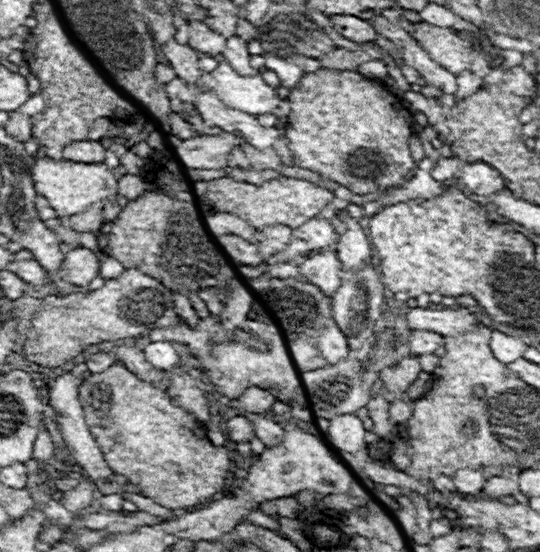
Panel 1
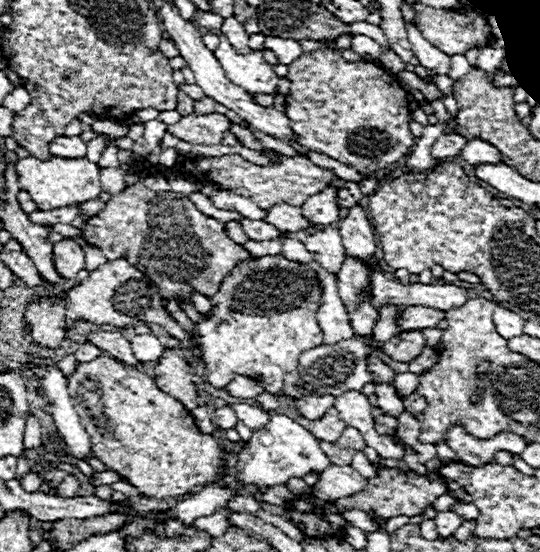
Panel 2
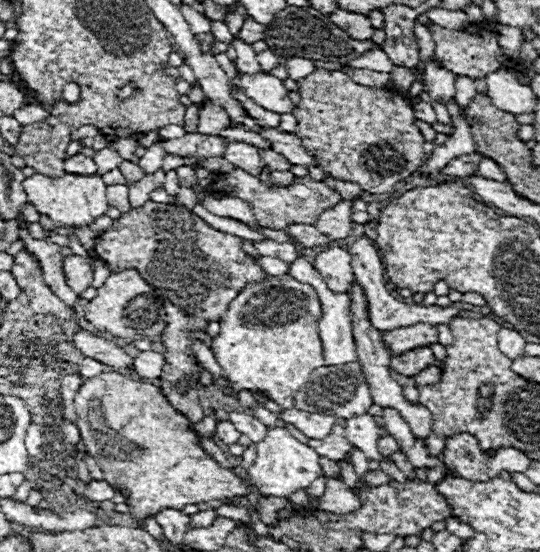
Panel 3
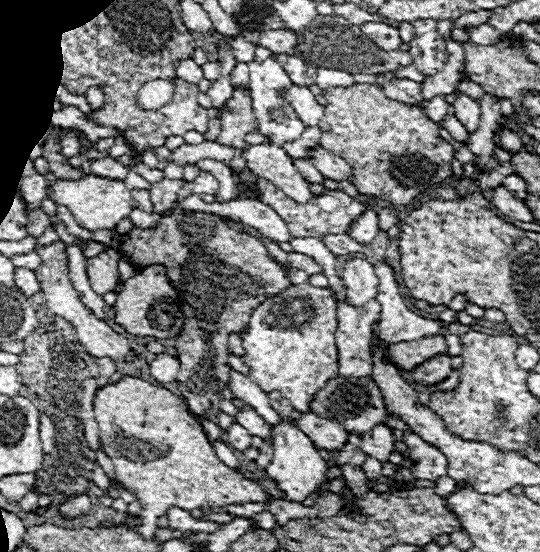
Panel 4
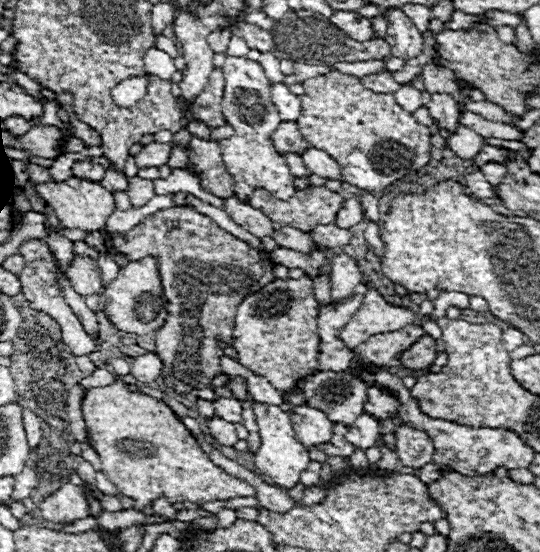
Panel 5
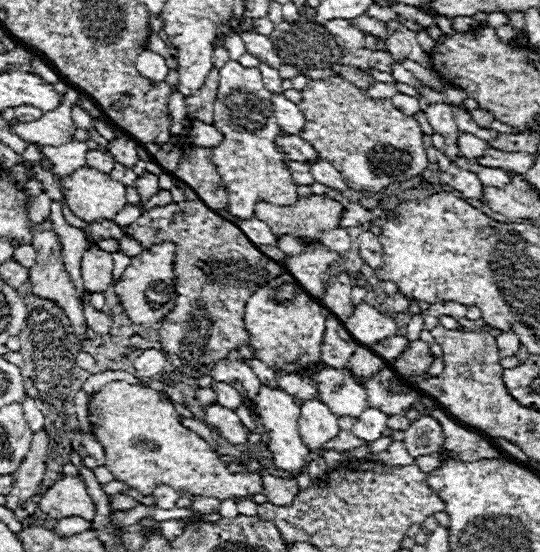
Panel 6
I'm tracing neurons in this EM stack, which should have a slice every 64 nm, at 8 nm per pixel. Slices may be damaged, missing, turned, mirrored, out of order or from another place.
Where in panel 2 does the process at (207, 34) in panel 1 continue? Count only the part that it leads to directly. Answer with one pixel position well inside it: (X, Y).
(209, 21)

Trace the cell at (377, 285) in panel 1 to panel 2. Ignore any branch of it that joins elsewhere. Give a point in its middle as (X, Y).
(353, 280)

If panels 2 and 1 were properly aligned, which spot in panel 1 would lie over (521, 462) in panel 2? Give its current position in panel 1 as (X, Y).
(515, 488)

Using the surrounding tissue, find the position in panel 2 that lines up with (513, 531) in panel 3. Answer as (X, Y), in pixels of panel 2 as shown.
(510, 511)

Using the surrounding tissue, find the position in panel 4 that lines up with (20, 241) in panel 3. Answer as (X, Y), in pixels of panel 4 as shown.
(41, 240)

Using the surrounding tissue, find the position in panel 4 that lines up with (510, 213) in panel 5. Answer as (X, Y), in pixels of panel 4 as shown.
(532, 228)

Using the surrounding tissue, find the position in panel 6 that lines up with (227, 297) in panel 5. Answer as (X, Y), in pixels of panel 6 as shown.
(233, 289)

